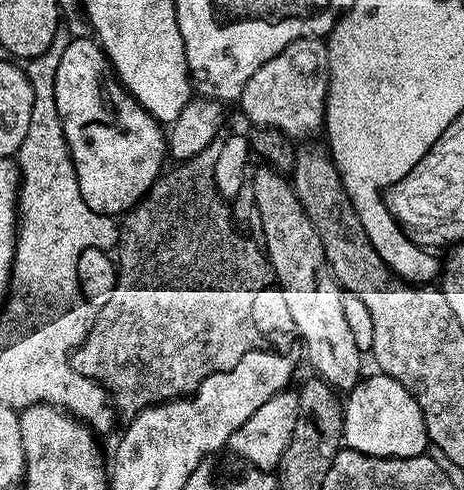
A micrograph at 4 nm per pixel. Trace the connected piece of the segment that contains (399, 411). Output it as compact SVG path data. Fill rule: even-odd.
M380 372L374 375L358 382L344 401L344 445L379 458L414 458L425 454L431 443L416 398L395 379Z

